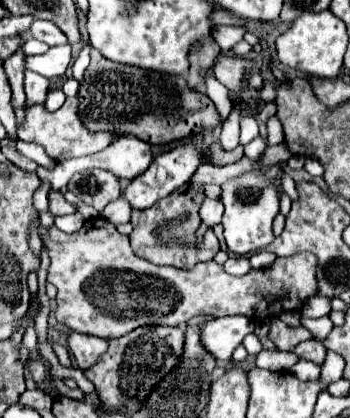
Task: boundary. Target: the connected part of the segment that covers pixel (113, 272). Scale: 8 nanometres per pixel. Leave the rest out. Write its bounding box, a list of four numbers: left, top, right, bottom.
[44,217,316,339]

